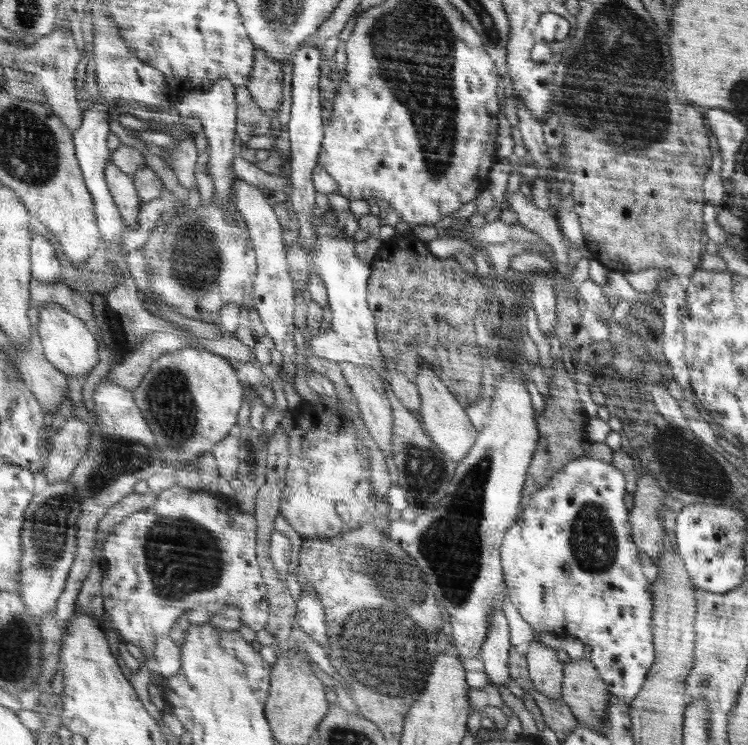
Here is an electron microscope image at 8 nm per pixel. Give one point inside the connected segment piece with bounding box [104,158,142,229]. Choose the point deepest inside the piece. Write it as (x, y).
(121, 185)

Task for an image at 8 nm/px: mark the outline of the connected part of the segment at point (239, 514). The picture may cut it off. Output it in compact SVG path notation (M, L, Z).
M176 485L164 490L154 505L126 517L108 534L102 546L103 611L107 621L120 632L123 642L138 646L146 652L151 663L156 636L160 633L170 635L176 621L196 608L204 608L213 615L224 606L236 606L242 624L255 631L266 628L270 600L255 553L258 520L254 514L238 510L234 499Z

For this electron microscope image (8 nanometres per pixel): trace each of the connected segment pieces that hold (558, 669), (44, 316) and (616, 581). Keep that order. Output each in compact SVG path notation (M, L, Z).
M534 641L523 649L527 658L529 676L534 688L548 696L548 698L560 698L560 686L563 686L562 664L552 647Z
M50 303L42 308L39 334L45 355L73 380L80 377L82 372L90 372L98 364L98 342L94 334L84 326L82 320L78 320L75 313L71 313L65 306Z
M581 457L571 461L567 468L558 471L552 477L547 487L542 488L538 493L531 497L526 507L522 507L520 520L516 521L516 527L512 527L504 536L503 548L499 549L499 555L503 557L504 576L507 577L508 598L512 606L518 610L528 624L531 624L534 630L548 631L555 637L562 638L573 636L581 640L585 645L591 646L592 653L590 659L599 672L603 680L607 683L607 688L611 695L616 695L625 703L631 704L636 699L643 688L645 676L648 674L650 665L654 662L654 644L652 644L652 590L648 578L642 574L642 566L638 564L638 546L632 542L630 532L631 524L628 524L628 508L626 502L626 490L624 490L624 474L612 464L606 464L598 458Z

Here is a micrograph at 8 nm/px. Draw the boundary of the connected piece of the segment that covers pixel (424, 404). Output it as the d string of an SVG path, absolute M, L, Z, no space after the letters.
M424 363L422 370L418 372L415 385L421 402L418 417L423 424L423 429L439 449L443 449L452 460L459 463L460 460L470 454L470 448L474 446L476 436L479 436L478 432L474 430L472 422L468 420L468 416L466 416L458 398L428 363Z

